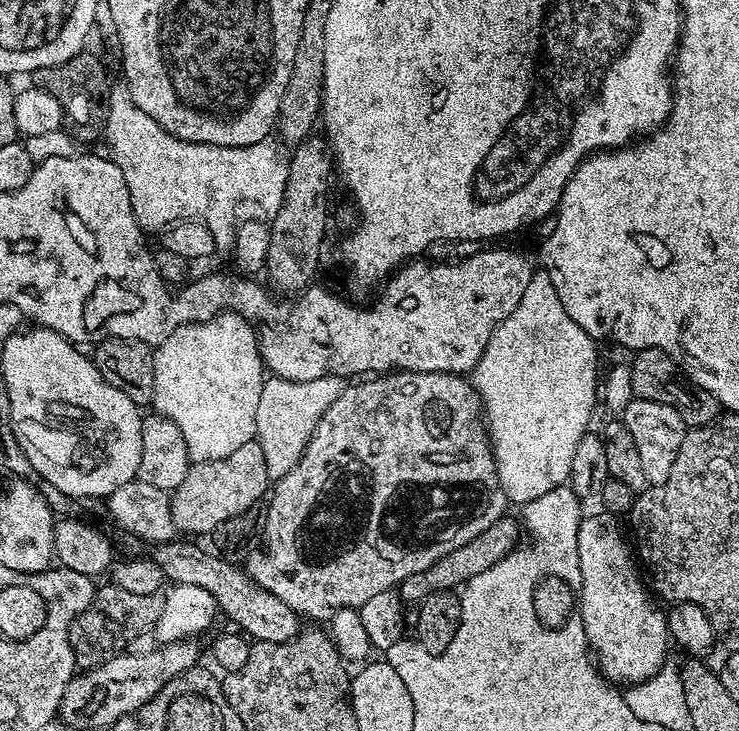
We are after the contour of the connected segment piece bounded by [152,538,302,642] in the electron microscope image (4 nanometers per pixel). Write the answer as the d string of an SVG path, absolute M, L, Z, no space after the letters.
M177 538L157 545L152 558L163 570L165 579L172 584L202 586L215 598L217 609L224 613L238 626L245 635L255 641L284 642L290 641L302 628L299 615L292 607L286 605L282 598L270 594L264 587L253 582L247 571L235 561L206 551L190 542Z

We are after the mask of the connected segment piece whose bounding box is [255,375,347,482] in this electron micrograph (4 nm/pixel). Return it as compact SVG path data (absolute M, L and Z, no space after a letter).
M324 375L308 382L273 376L265 379L259 395L255 426L271 481L281 480L299 462L323 412L338 400L346 387L347 379L338 375Z

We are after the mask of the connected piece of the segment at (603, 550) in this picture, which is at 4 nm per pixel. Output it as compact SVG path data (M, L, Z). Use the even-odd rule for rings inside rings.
M603 510L597 512L597 516L585 515L578 526L578 558L580 559L578 609L582 626L586 630L588 646L594 653L600 675L616 686L621 686L620 684L635 686L648 679L661 664L665 663L667 656L664 655L667 654L668 648L670 649L668 621L665 613L659 612L652 605L653 597L642 576L640 581L640 576L636 573L637 561L630 548L628 553L628 548L624 545L624 536L616 525L617 517Z

